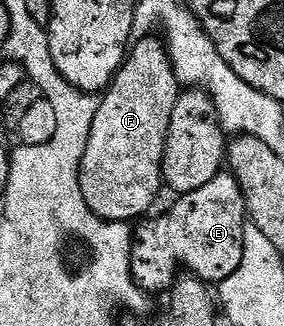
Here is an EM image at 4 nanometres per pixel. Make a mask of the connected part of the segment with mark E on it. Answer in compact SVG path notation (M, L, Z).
M232 173L216 175L203 189L182 195L176 202L162 215L142 218L133 232L133 248L129 254L131 273L146 293L168 292L182 274L181 267L186 267L190 276L196 276L206 285L219 285L243 261L247 212L243 189Z

